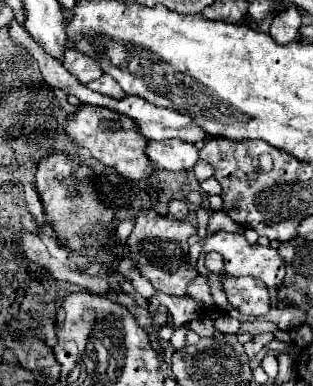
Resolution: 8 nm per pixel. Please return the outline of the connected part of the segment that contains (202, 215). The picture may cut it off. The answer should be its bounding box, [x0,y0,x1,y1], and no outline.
[196,208,212,238]

